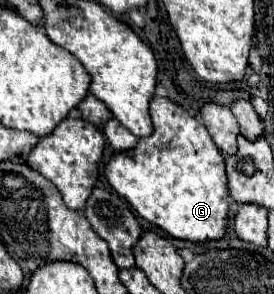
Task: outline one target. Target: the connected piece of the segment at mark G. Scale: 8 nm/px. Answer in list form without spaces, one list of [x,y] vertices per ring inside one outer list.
[[[155,96],[151,100],[151,120],[155,132],[147,138],[139,138],[139,144],[131,152],[115,154],[105,166],[105,176],[119,196],[123,196],[147,222],[165,230],[177,240],[189,242],[207,242],[221,240],[227,230],[229,220],[229,190],[227,190],[227,172],[225,160],[207,128],[193,116],[189,116],[179,104]]]

